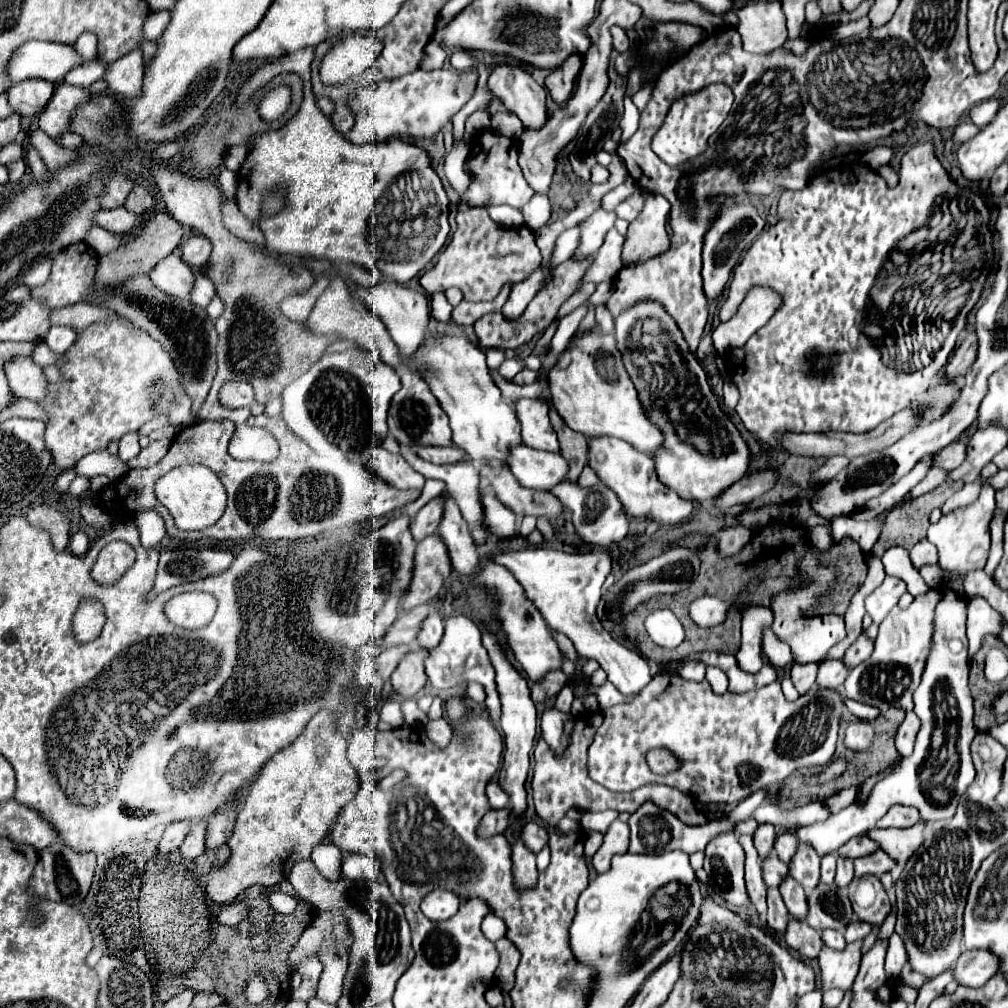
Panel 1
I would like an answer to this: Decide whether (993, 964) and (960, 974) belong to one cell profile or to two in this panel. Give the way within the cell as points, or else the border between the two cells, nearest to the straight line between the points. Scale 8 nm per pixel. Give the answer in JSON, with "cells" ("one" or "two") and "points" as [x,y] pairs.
{"cells":"one","points":[[982,972]]}

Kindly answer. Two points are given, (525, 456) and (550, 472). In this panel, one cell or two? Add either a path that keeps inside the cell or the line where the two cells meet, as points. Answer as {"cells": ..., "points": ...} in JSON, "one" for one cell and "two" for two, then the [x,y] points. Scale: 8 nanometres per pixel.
{"cells":"one","points":[[544,470]]}

